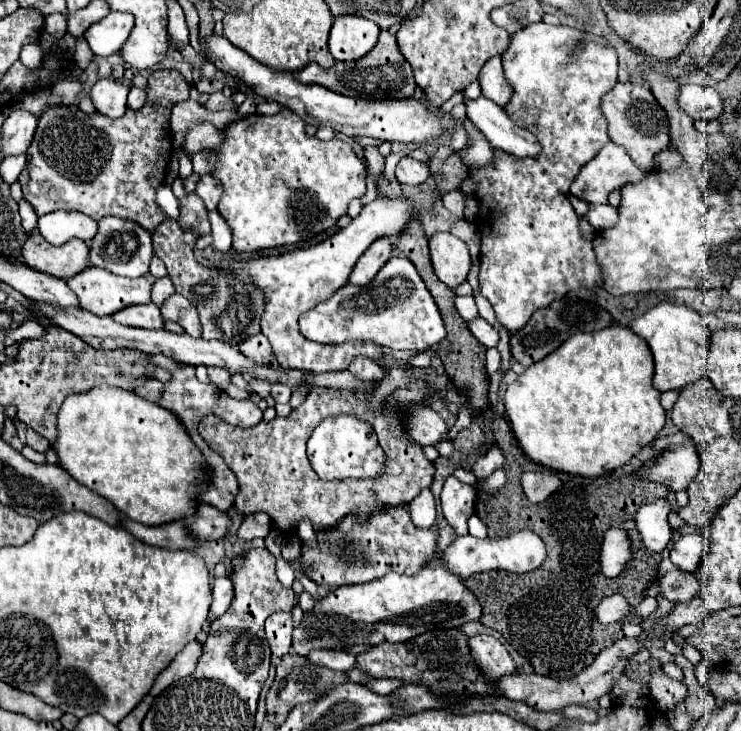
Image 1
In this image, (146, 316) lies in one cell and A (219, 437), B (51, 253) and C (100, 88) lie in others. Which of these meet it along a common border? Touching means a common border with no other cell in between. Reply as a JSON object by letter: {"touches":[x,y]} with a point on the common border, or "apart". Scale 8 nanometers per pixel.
{"A":"apart","B":"apart","C":"apart"}

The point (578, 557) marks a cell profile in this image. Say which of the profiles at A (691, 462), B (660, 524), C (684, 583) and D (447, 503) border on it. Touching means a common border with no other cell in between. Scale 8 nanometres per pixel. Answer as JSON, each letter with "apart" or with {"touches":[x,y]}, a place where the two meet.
{"A":{"touches":[653,479]},"B":{"touches":[639,532]},"C":{"touches":[648,584]},"D":{"touches":[475,500]}}

